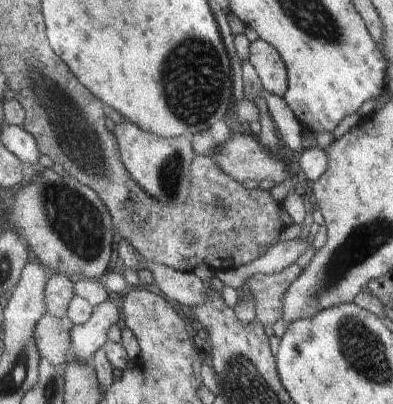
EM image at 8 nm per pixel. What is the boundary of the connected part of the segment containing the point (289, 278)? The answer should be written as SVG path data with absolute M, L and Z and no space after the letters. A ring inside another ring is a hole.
M293 264L274 275L260 274L246 281L243 292L256 299L257 320L264 326L273 327L284 318L286 291L303 276L303 270Z

